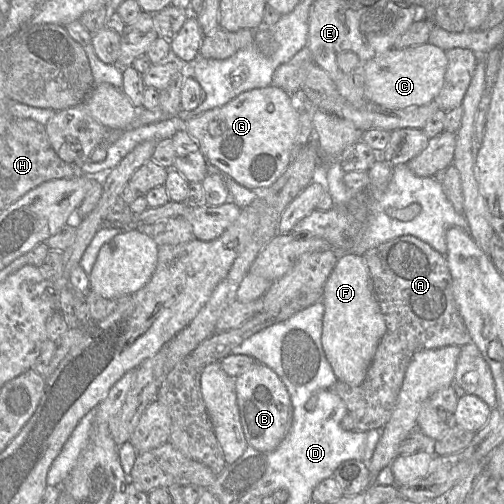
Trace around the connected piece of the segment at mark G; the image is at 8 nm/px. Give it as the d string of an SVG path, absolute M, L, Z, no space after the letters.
M268 86L244 92L224 106L186 118L185 130L198 143L208 164L220 170L225 178L259 191L270 188L296 154L299 112L289 94Z

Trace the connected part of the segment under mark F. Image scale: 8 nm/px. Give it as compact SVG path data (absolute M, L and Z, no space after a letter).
M340 253L328 277L321 301L325 311L321 342L338 381L359 386L365 379L377 347L386 332L386 324L373 291L368 266L363 256Z

